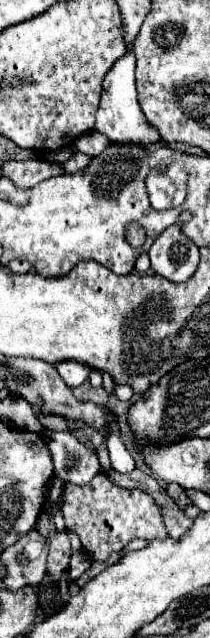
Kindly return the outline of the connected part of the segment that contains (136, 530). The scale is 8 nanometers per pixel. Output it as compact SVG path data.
M103 473L95 475L85 485L65 485L63 497L63 517L65 525L73 529L83 547L93 555L97 561L105 561L111 553L121 551L133 539L163 539L167 531L163 527L163 519L155 501L139 491L139 489L121 489L111 483Z

